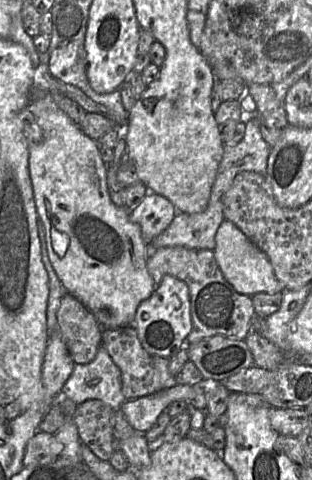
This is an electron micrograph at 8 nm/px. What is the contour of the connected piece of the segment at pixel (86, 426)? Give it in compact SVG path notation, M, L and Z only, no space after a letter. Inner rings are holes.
M92 399L77 406L73 419L81 443L102 461L109 461L114 453L112 417L111 407Z

